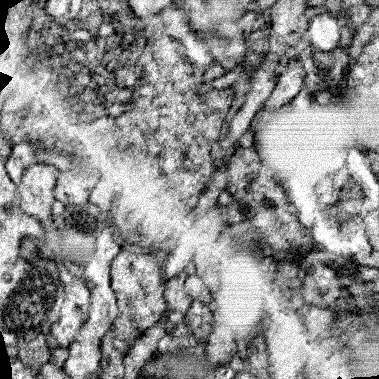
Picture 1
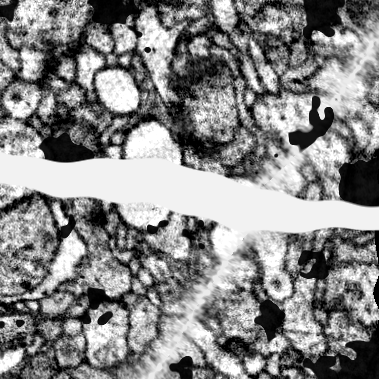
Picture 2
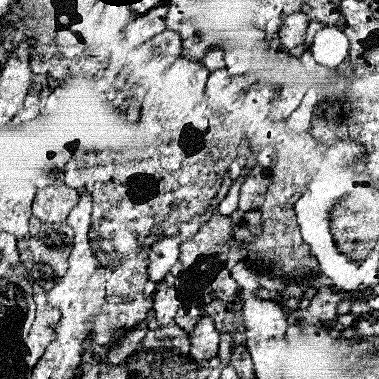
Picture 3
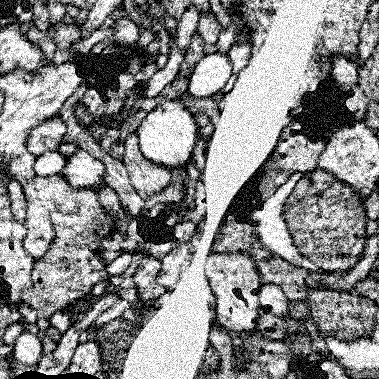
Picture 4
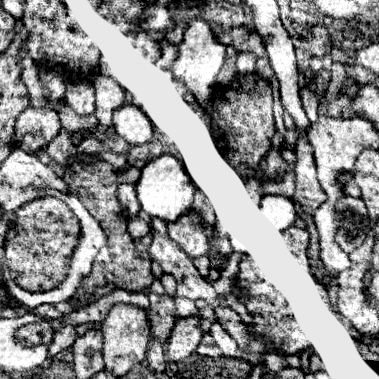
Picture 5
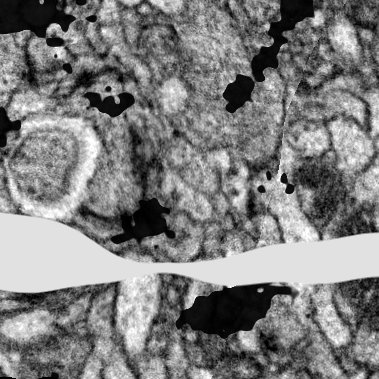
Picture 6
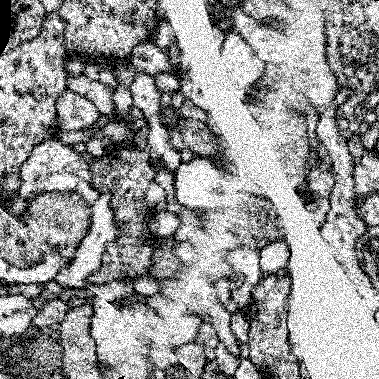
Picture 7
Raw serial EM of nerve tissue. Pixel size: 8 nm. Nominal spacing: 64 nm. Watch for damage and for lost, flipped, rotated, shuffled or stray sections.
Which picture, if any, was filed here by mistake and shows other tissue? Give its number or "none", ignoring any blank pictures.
none

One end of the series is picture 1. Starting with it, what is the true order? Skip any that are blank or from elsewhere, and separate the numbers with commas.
1, 3, 6, 7, 5, 2, 4

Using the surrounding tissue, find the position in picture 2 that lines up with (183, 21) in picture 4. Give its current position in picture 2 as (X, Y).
(155, 30)

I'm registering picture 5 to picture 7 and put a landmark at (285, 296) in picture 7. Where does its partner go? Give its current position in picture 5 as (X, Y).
(297, 247)

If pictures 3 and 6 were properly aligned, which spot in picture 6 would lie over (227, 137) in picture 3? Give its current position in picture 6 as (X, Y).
(164, 60)

